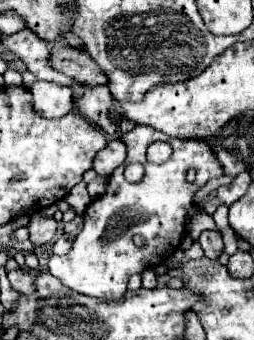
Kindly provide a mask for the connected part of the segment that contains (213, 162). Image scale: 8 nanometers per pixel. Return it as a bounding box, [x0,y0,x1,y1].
[48,126,224,300]

